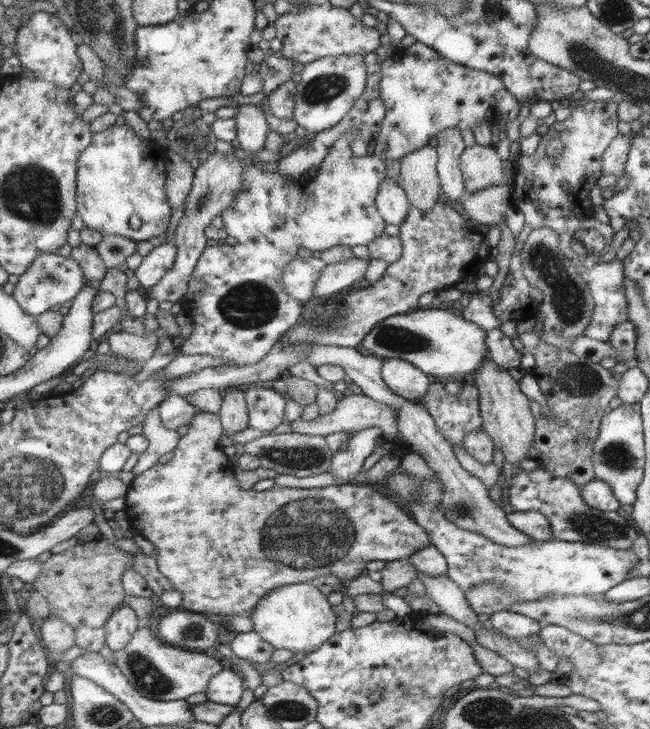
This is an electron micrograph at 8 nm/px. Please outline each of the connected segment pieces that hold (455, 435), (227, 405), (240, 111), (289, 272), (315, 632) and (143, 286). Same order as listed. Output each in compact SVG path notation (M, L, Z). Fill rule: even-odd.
M432 378L429 382L429 388L423 393L423 397L417 400L419 406L423 406L433 418L435 426L443 440L449 446L461 446L463 444L463 436L471 430L479 430L482 428L481 415L478 409L477 387L471 384L468 380L463 381L461 391L455 395L447 393L443 389L444 381L437 378Z
M230 387L222 392L218 415L223 433L235 434L248 427L248 410L244 393L239 387Z
M253 104L239 105L233 119L239 148L246 152L257 152L264 148L263 142L270 129L267 127L263 111Z
M295 256L283 269L281 286L289 298L307 302L313 296L313 285L326 263L319 258Z
M310 582L285 584L267 592L250 611L249 619L249 628L272 648L283 648L293 653L313 652L336 631L334 607L328 603L327 596Z
M162 243L153 247L134 270L139 289L144 292L155 285L173 265L175 256L176 251L172 244Z

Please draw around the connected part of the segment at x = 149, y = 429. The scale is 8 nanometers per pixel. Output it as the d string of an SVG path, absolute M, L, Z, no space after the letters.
M153 407L149 414L145 415L142 425L142 434L148 440L148 445L141 454L138 454L139 457L131 470L134 476L151 468L157 463L159 456L173 451L179 440L179 434L176 430L163 426L156 407Z

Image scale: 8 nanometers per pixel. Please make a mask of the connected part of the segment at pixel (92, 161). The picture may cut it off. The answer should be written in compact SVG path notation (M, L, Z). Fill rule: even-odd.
M127 124L113 125L101 132L92 133L91 142L77 156L76 170L76 216L85 228L97 231L102 236L115 234L134 242L148 241L151 237L161 238L171 218L164 182L166 150L156 142L135 134Z

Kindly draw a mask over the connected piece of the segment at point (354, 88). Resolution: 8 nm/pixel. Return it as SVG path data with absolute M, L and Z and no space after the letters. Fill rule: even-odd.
M362 54L326 56L303 65L295 87L293 120L306 133L316 134L339 122L365 89L365 64Z

